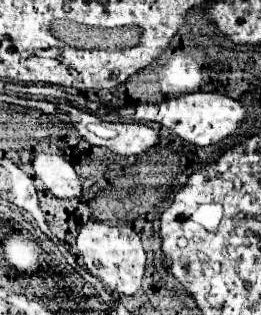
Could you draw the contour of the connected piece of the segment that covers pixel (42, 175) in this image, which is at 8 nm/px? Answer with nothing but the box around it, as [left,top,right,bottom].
[34,154,82,198]

